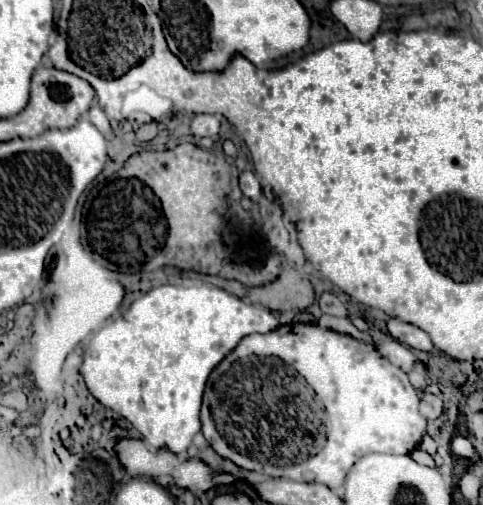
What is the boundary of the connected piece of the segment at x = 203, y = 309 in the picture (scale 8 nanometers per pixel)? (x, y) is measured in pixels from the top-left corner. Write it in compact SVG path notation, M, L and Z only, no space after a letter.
M158 286L132 302L122 318L114 320L94 336L84 354L80 372L92 396L126 418L152 450L168 448L172 454L180 456L200 432L200 404L212 368L216 368L216 364L220 364L220 360L224 360L244 336L256 332L266 334L278 326L280 322L270 310L246 304L216 286Z

